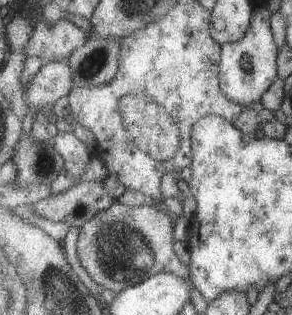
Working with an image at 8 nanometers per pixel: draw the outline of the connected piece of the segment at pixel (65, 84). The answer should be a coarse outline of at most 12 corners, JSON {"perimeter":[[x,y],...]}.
{"perimeter":[[68,60],[45,63],[24,92],[41,109],[66,96],[73,68]]}

